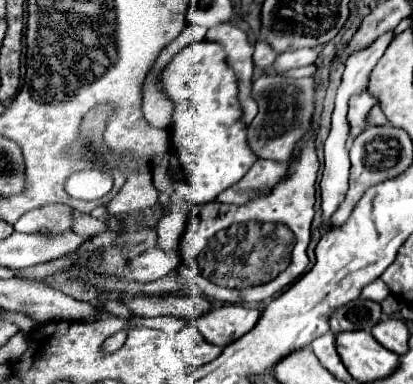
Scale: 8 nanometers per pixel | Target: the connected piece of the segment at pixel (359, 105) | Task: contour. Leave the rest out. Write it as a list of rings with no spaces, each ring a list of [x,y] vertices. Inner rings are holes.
[[[367,90],[361,96],[351,98],[349,114],[347,114],[349,124],[351,124],[351,138],[355,138],[365,128],[365,116],[373,104],[377,104],[377,98],[373,98]]]

